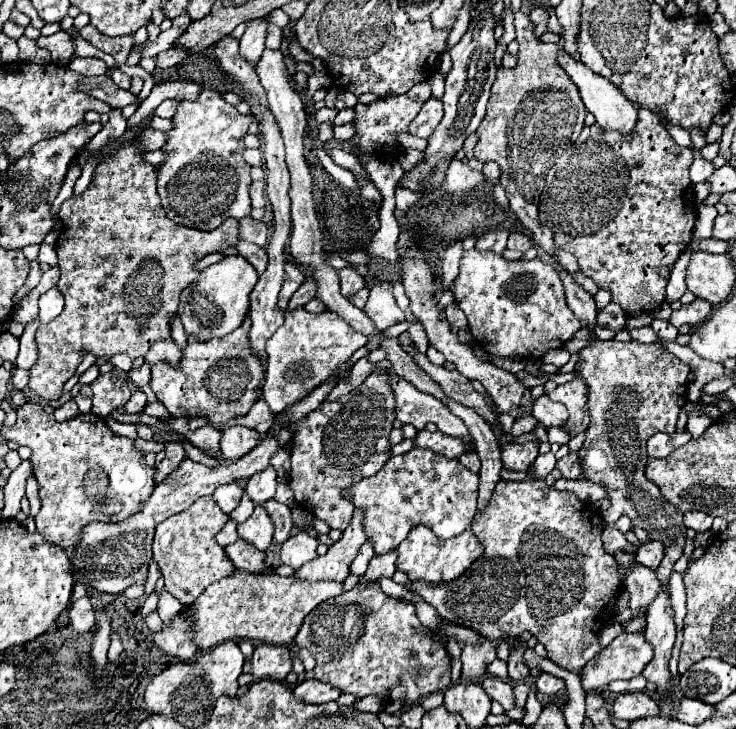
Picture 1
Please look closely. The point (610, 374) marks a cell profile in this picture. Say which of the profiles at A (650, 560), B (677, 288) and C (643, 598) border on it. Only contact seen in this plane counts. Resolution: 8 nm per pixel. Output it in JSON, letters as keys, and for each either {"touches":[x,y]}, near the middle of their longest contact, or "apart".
{"A":{"touches":[664,550]},"B":"apart","C":{"touches":[660,579]}}

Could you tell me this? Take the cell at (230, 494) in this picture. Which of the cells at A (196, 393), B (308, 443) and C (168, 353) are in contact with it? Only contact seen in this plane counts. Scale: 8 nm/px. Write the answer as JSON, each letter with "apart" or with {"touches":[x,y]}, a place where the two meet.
{"A":"apart","B":"apart","C":"apart"}

